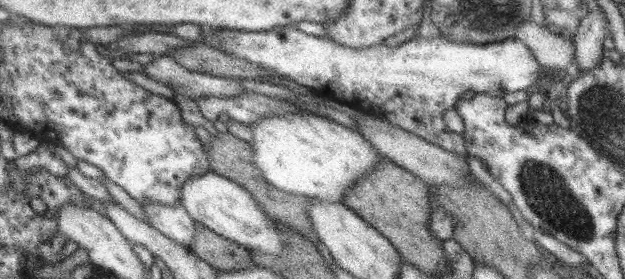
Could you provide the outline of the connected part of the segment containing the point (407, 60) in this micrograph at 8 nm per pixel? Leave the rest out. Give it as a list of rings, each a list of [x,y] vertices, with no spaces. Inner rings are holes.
[[[292,25],[276,26],[259,32],[220,28],[211,33],[202,31],[200,37],[204,39],[204,45],[258,64],[261,68],[268,68],[278,76],[310,88],[314,94],[330,97],[365,114],[388,120],[428,143],[465,157],[467,151],[463,137],[450,131],[443,122],[443,113],[453,107],[458,95],[464,91],[474,91],[475,94],[502,97],[504,93],[530,87],[542,71],[542,66],[534,59],[528,47],[516,38],[476,45],[470,42],[452,42],[440,34],[434,39],[412,38],[397,47],[388,48],[381,44],[372,48],[351,49],[326,37],[304,34]]]

